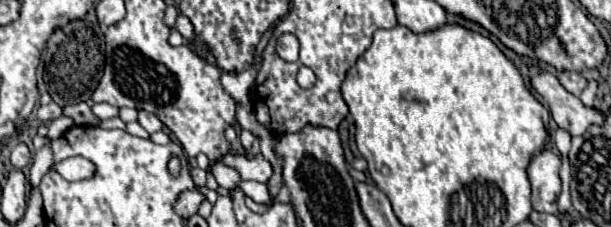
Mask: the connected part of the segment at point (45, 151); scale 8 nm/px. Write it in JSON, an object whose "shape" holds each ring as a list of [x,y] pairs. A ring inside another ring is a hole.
{"shape":[[[47,141],[41,151],[35,153],[35,161],[33,161],[33,167],[31,167],[31,185],[37,187],[41,177],[53,169],[53,151],[51,151],[51,141]]]}

